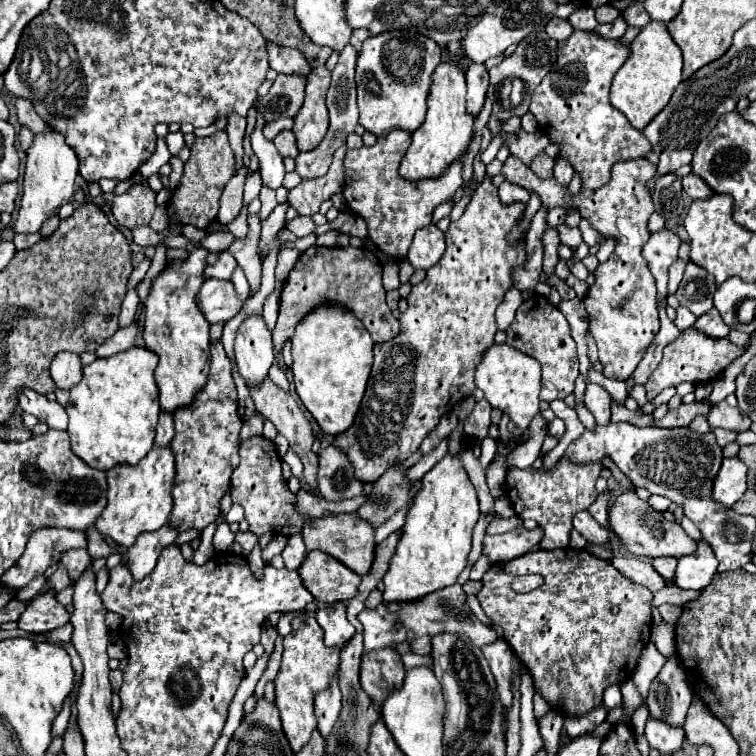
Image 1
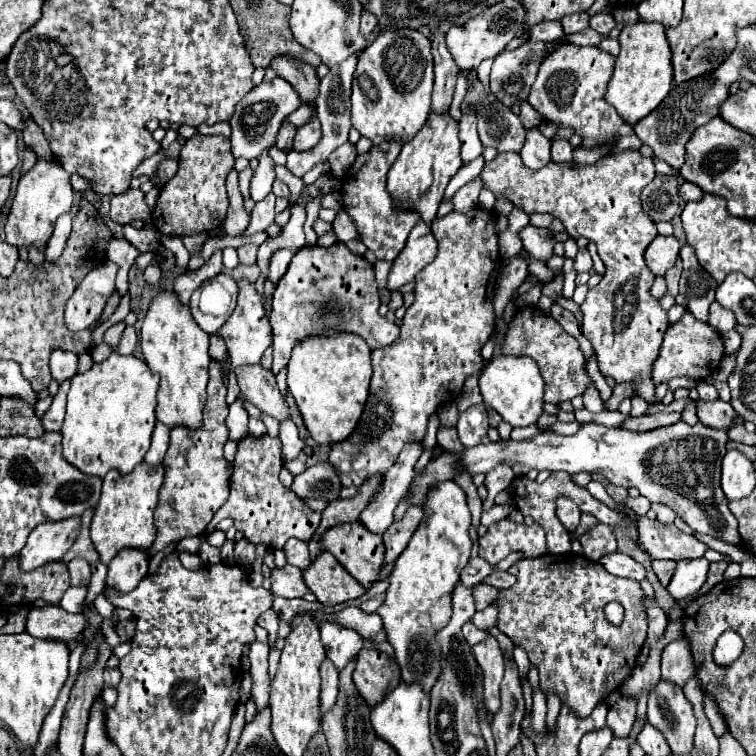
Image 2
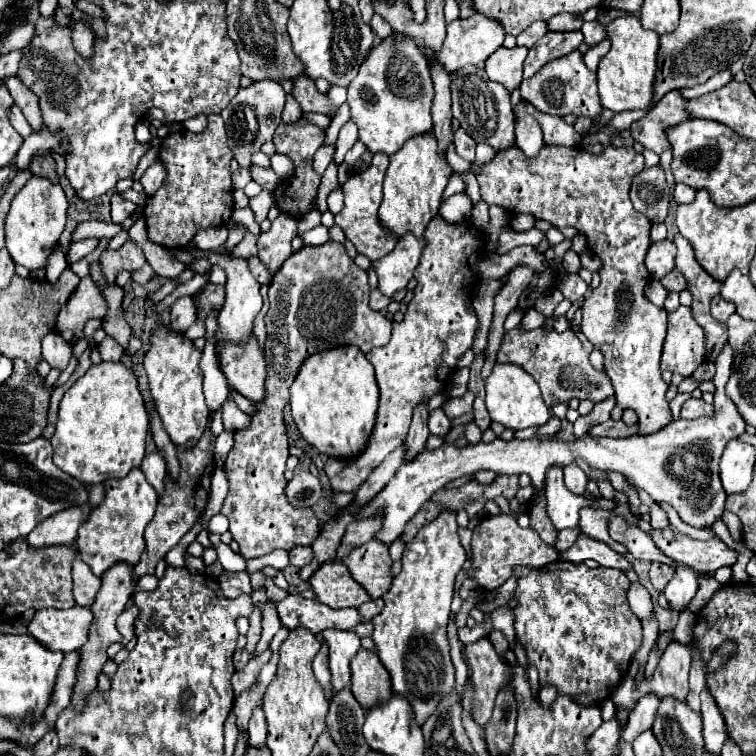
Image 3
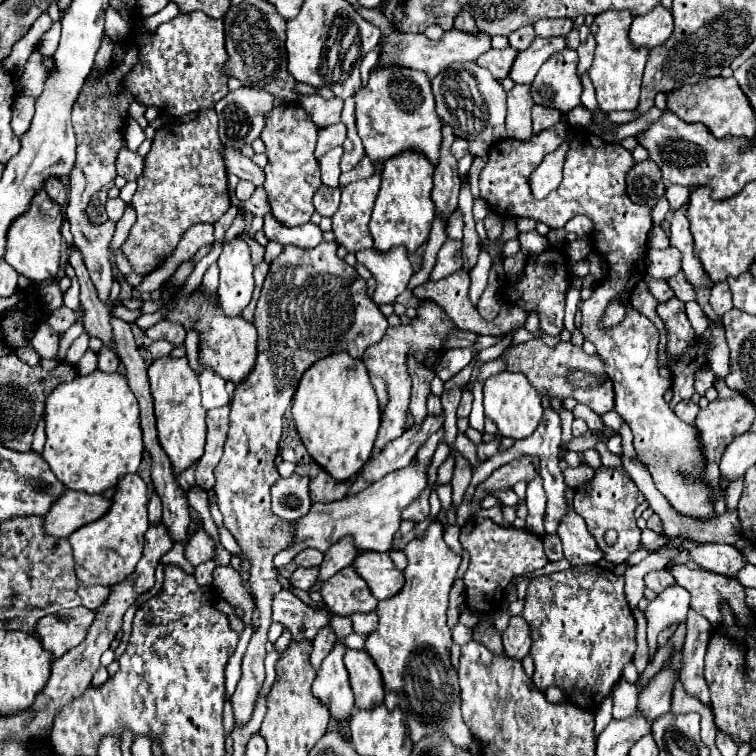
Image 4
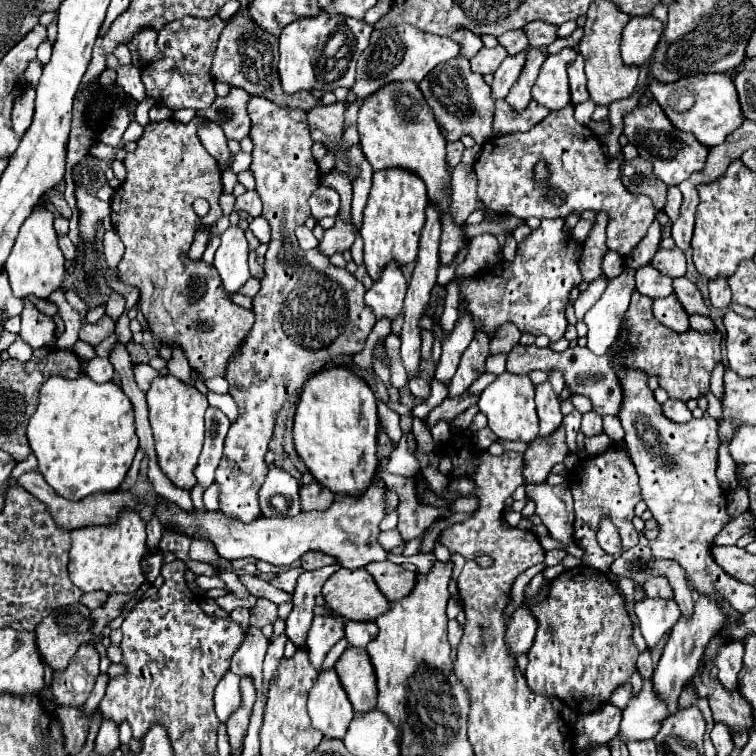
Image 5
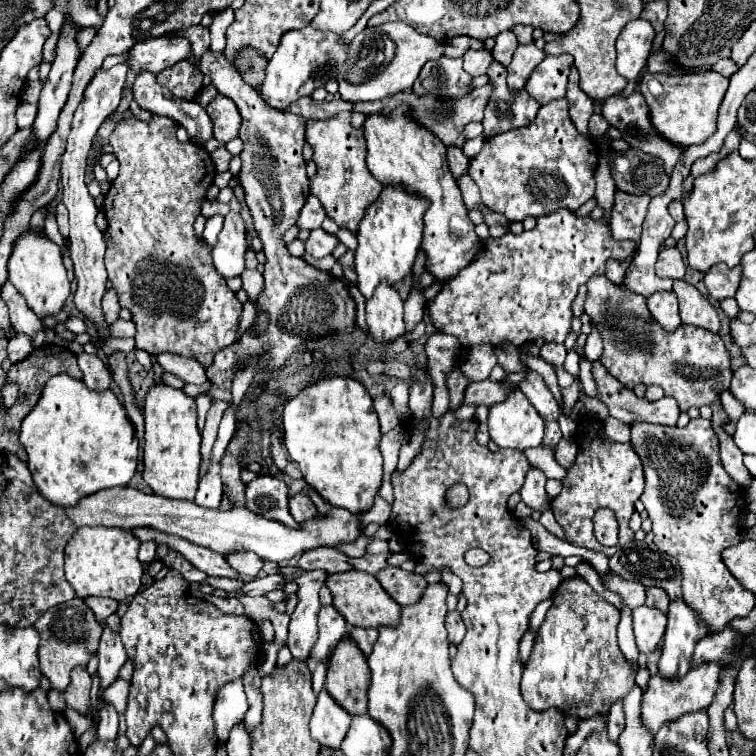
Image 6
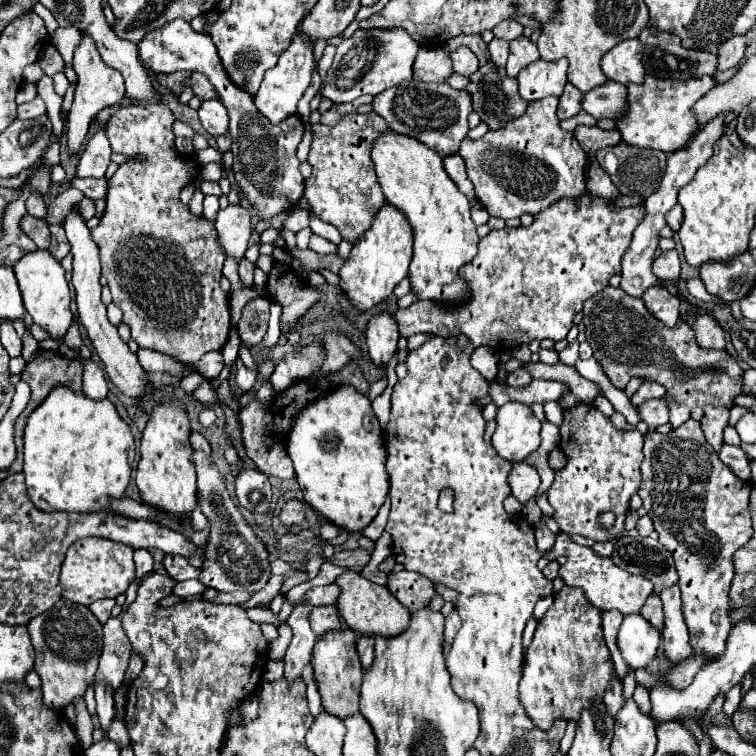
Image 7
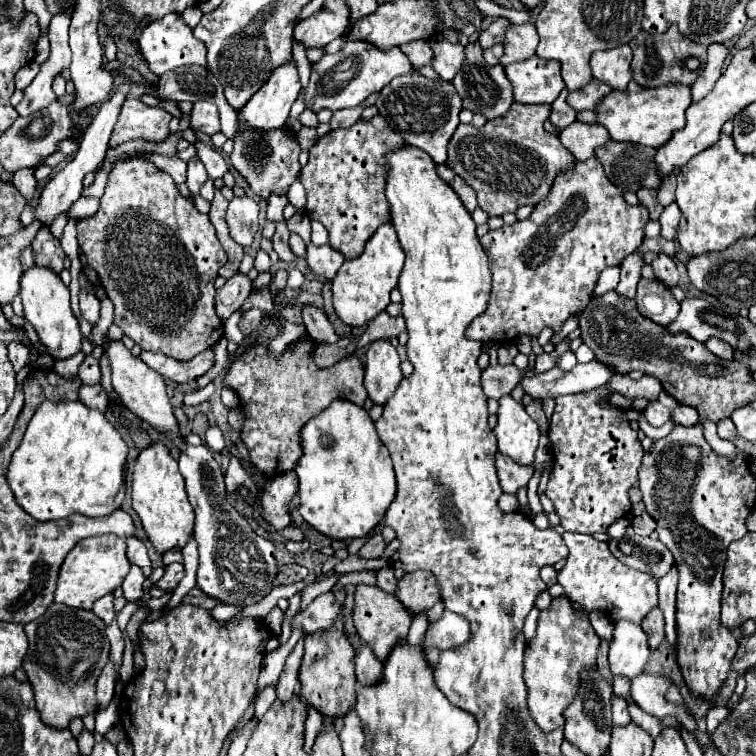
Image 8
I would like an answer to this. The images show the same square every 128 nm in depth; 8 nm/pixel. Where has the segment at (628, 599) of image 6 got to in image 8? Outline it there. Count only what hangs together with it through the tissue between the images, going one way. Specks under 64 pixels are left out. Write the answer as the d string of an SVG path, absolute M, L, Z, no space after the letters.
M564 532L562 538L570 554L566 558L566 566L558 572L558 582L562 584L566 596L578 602L586 612L604 610L610 612L612 620L630 620L640 624L646 612L658 604L656 578L624 568L624 564L610 554L606 542L598 542L588 534L576 532Z

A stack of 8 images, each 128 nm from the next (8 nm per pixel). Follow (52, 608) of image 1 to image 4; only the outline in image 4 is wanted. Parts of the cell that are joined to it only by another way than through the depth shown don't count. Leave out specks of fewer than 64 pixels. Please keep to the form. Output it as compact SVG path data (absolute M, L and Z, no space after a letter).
M78 606L78 608L70 608L64 612L56 612L40 618L34 630L42 640L44 650L60 658L70 648L84 642L94 618L96 618L94 610Z

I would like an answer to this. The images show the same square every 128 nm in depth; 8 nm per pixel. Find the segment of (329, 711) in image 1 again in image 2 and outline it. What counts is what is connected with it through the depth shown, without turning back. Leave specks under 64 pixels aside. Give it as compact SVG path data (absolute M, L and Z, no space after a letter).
M324 660L320 666L322 690L320 690L320 712L326 714L338 698L338 670L330 660Z

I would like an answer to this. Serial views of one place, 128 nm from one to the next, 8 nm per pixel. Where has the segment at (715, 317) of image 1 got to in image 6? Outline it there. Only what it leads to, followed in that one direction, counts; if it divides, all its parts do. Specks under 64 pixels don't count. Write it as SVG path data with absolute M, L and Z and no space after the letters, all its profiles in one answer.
M716 264L704 276L704 284L710 292L710 298L718 302L724 298L734 298L738 282L740 282L740 266L728 268L726 264Z

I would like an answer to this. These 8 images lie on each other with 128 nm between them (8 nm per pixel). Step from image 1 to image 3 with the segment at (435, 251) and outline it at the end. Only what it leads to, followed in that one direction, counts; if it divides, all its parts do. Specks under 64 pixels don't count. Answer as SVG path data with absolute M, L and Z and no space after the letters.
M406 232L400 238L398 246L388 256L372 262L380 280L378 288L384 296L390 298L396 290L406 288L416 266L420 264L424 248L426 248L424 238L416 238L412 232Z

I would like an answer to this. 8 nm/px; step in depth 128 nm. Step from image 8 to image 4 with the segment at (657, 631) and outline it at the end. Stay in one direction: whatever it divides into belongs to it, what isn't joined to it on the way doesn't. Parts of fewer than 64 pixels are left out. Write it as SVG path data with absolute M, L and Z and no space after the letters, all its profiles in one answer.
M654 570L644 576L644 582L652 592L660 594L664 588L668 588L674 582L674 576L668 570Z

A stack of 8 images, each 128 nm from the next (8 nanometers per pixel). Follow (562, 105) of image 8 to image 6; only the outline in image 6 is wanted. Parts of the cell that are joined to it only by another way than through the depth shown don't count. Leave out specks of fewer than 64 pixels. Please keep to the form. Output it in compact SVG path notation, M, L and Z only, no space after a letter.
M572 66L570 68L570 76L568 76L568 102L570 102L570 116L572 116L572 122L576 124L576 128L580 128L580 132L584 132L586 136L588 134L588 118L592 116L592 100L588 98L586 92L582 92L580 84L578 84L578 70Z

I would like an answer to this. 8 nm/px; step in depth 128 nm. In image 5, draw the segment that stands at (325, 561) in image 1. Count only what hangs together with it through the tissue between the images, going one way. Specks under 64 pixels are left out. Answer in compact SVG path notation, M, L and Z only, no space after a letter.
M340 568L338 572L334 572L332 578L328 578L322 594L334 614L358 622L376 620L376 616L386 612L390 606L364 568Z

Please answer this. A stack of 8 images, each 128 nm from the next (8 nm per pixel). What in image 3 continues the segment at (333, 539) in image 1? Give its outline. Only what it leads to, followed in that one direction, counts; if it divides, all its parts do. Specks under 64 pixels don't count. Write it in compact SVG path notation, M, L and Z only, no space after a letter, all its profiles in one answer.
M370 540L368 544L362 544L354 548L348 556L342 558L346 568L350 570L352 578L372 596L380 598L390 590L392 576L392 560L388 556L388 546L380 540Z

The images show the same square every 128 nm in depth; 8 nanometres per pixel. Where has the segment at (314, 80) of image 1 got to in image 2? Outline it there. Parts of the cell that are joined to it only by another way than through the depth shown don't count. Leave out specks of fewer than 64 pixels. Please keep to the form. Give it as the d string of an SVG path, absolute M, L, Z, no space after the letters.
M315 103L310 104L309 107L313 111L313 116L304 126L298 128L296 138L294 138L294 150L300 150L300 152L314 148L316 142L320 140L320 136L322 136L322 132L320 132L320 120L316 116Z

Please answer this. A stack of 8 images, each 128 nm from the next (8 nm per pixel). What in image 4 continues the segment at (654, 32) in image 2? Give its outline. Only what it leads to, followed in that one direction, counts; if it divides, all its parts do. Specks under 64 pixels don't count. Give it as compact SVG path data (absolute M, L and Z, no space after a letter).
M602 12L594 20L594 36L596 36L596 52L594 62L590 66L590 80L596 88L596 100L598 106L604 112L610 110L636 110L638 98L640 98L640 84L644 66L648 60L650 50L644 46L632 46L632 40L628 36L630 24L634 16L630 12Z

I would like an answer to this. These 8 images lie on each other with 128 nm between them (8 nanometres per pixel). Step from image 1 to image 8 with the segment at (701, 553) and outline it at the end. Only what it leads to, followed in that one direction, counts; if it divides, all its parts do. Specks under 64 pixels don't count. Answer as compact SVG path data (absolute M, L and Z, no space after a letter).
M618 620L614 626L614 638L610 642L610 670L614 676L628 676L630 680L644 672L644 666L650 658L648 634L640 624L628 620Z

